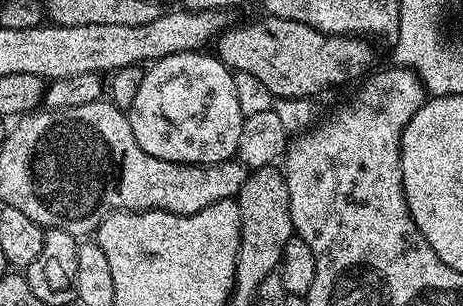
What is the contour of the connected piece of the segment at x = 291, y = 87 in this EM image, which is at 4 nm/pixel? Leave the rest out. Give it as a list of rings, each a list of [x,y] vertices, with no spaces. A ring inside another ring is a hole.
[[[262,16],[256,22],[243,22],[240,26],[228,25],[214,43],[214,53],[230,66],[232,71],[249,72],[249,76],[257,76],[265,88],[276,98],[311,98],[322,90],[331,90],[334,86],[343,86],[346,82],[362,79],[376,65],[375,50],[372,43],[363,36],[349,34],[323,34],[317,28],[309,28],[309,24],[301,24],[297,20]]]

